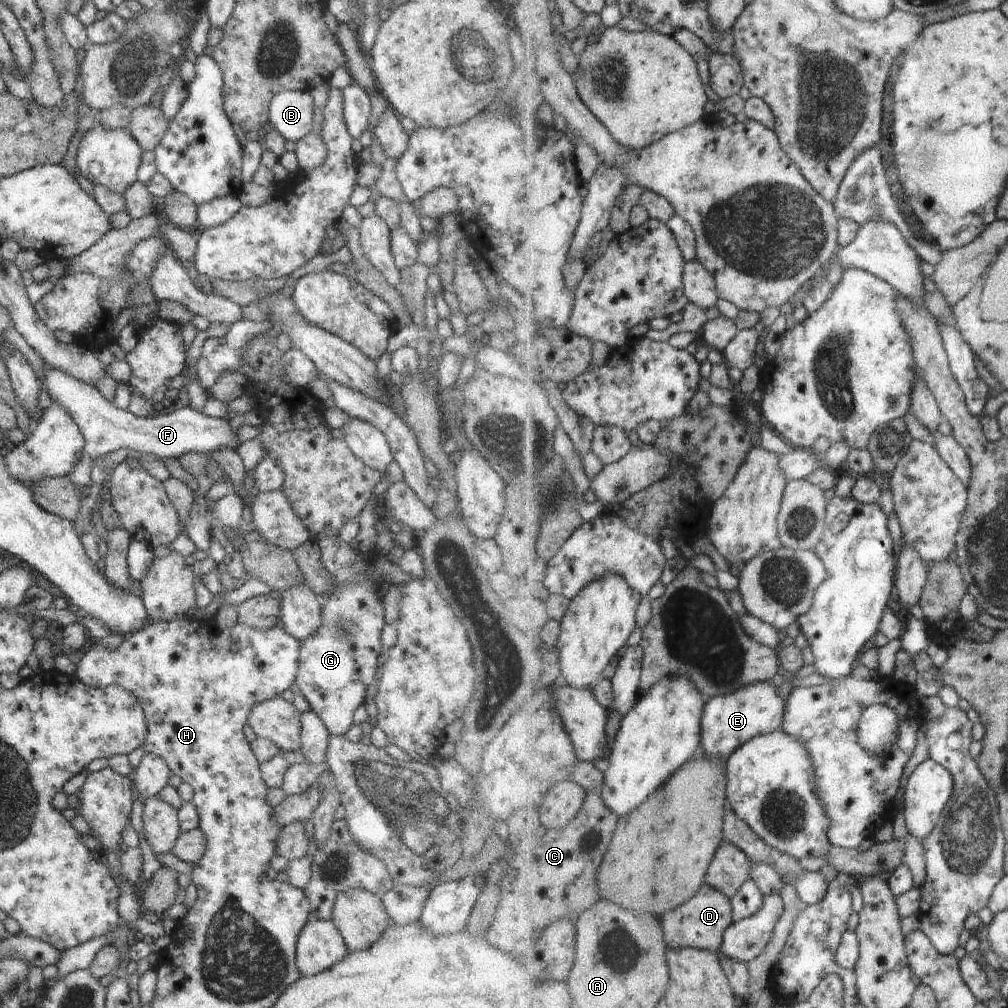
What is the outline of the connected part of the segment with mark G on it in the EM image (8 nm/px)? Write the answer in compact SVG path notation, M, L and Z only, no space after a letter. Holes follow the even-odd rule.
M320 538L316 542L320 547L321 561L324 568L334 578L332 592L326 596L322 605L322 626L302 642L298 659L296 686L308 701L330 735L345 736L352 728L352 716L358 706L365 702L366 690L378 681L382 647L382 630L384 630L383 596L380 593L380 576L374 566L368 566L374 555L364 555L348 542L334 538ZM364 560L366 560L366 578L364 582Z

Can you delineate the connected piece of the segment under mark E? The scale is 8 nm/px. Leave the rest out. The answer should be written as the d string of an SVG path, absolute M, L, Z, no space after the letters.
M769 682L748 684L728 696L718 696L706 703L703 718L703 741L701 752L712 758L728 760L750 740L762 734L783 730L788 710L788 697L780 696L778 687Z

